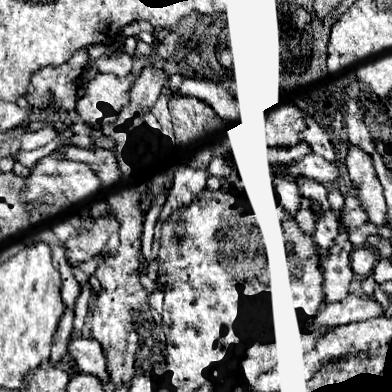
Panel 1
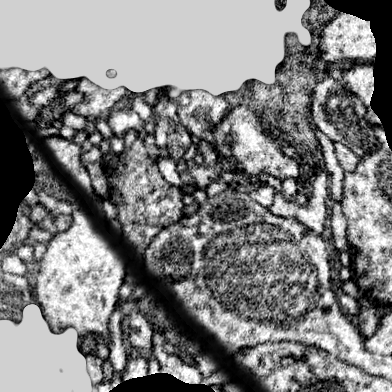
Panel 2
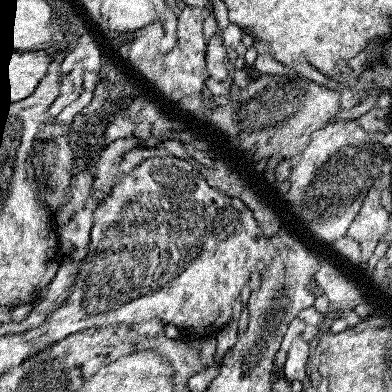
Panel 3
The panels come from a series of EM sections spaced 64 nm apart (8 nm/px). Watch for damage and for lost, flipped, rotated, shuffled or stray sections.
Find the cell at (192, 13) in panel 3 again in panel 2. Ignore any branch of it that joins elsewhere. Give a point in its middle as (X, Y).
(202, 110)

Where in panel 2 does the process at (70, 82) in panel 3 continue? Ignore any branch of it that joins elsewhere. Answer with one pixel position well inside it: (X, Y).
(348, 159)

